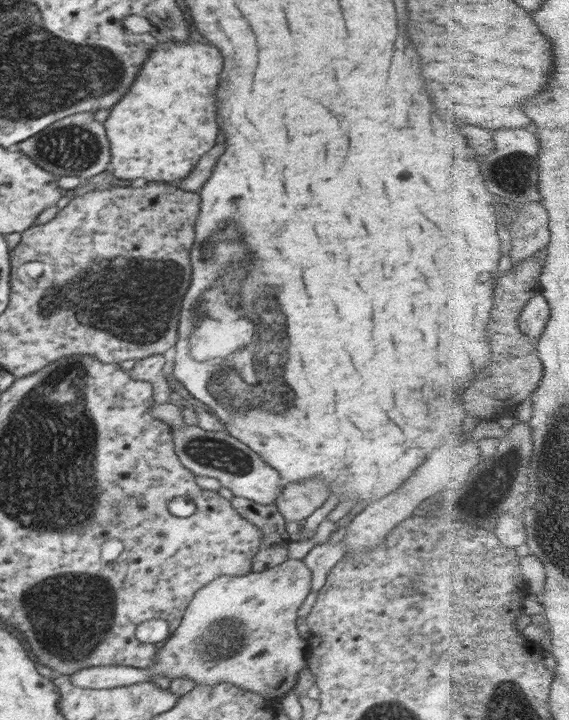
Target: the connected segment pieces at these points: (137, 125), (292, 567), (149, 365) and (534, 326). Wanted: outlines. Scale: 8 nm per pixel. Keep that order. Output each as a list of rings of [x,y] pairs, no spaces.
[[[196,42],[182,44],[158,44],[138,71],[128,94],[112,108],[103,122],[111,152],[112,175],[121,180],[144,178],[147,182],[177,185],[184,180],[196,162],[214,148],[220,126],[216,122],[216,88],[222,72],[222,54]]]
[[[289,558],[285,560],[282,564],[278,564],[268,570],[262,572],[251,571],[248,574],[242,576],[221,576],[211,580],[205,587],[199,588],[198,591],[194,593],[192,600],[189,602],[183,617],[181,618],[181,623],[179,627],[173,632],[169,639],[161,643],[161,647],[157,652],[156,660],[153,662],[152,666],[140,670],[140,668],[132,667],[118,667],[118,666],[100,666],[91,667],[88,669],[82,669],[70,676],[71,683],[73,685],[82,688],[93,688],[93,689],[108,689],[116,688],[120,685],[136,684],[137,682],[146,682],[153,680],[156,676],[167,676],[170,679],[176,678],[189,678],[193,680],[196,685],[208,684],[214,685],[219,682],[233,683],[234,686],[239,686],[240,688],[247,689],[248,691],[255,692],[260,696],[261,700],[266,703],[274,703],[276,701],[282,701],[283,698],[294,689],[294,685],[298,680],[298,674],[301,670],[307,667],[307,657],[310,655],[310,646],[308,639],[303,639],[296,629],[299,623],[298,610],[300,606],[303,605],[306,596],[311,592],[312,586],[312,572],[304,564],[303,559],[292,559]]]
[[[156,354],[137,360],[134,366],[128,371],[134,380],[142,380],[152,385],[154,389],[154,401],[164,404],[170,402],[170,389],[166,377],[163,375],[166,359],[164,355]]]
[[[539,289],[537,295],[530,299],[528,306],[522,313],[520,319],[521,329],[528,336],[531,336],[532,341],[540,342],[547,331],[547,326],[551,322],[552,313],[553,310],[549,300]]]

